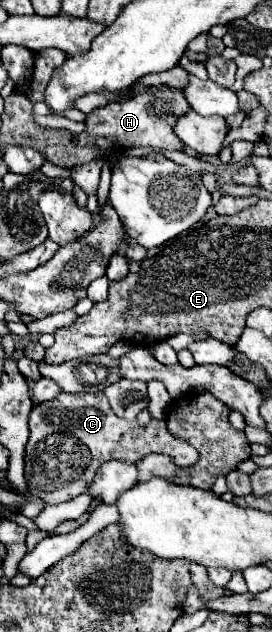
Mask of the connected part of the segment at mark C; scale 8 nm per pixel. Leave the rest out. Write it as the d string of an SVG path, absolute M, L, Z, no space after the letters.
M61 392L55 400L37 404L29 420L29 442L25 454L25 476L29 494L39 496L47 504L67 502L83 492L89 492L99 464L107 460L137 462L147 454L169 454L177 464L191 466L197 462L195 448L177 440L163 418L151 418L149 424L123 420L115 416L103 392L97 394L67 394Z

